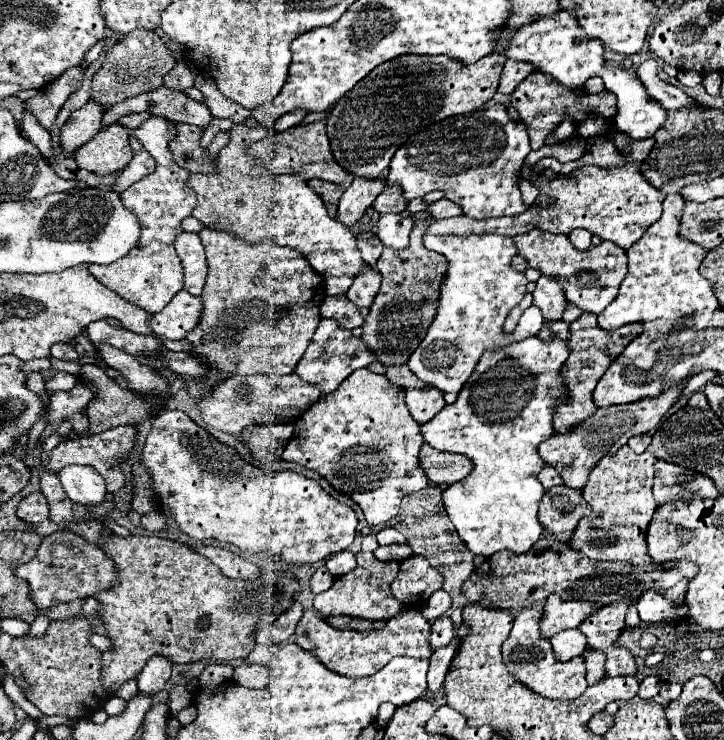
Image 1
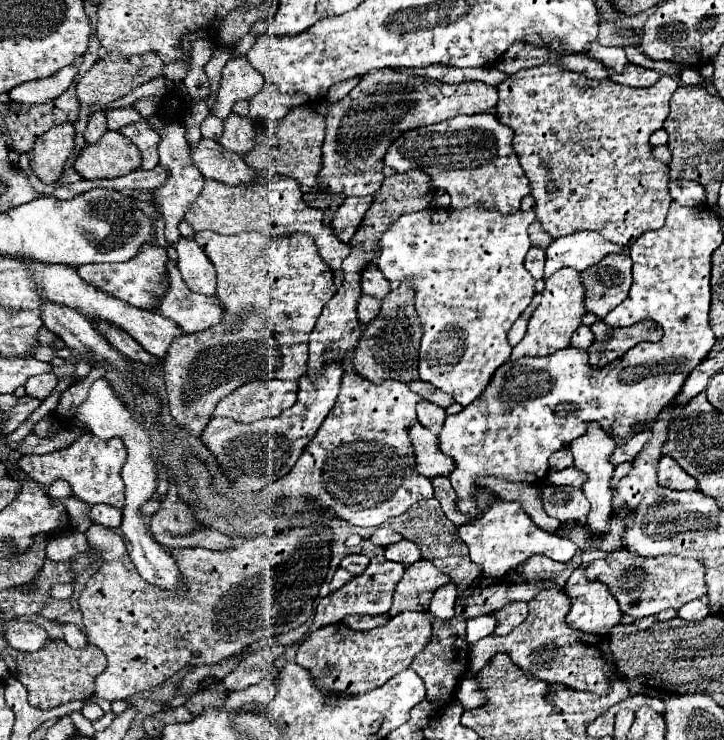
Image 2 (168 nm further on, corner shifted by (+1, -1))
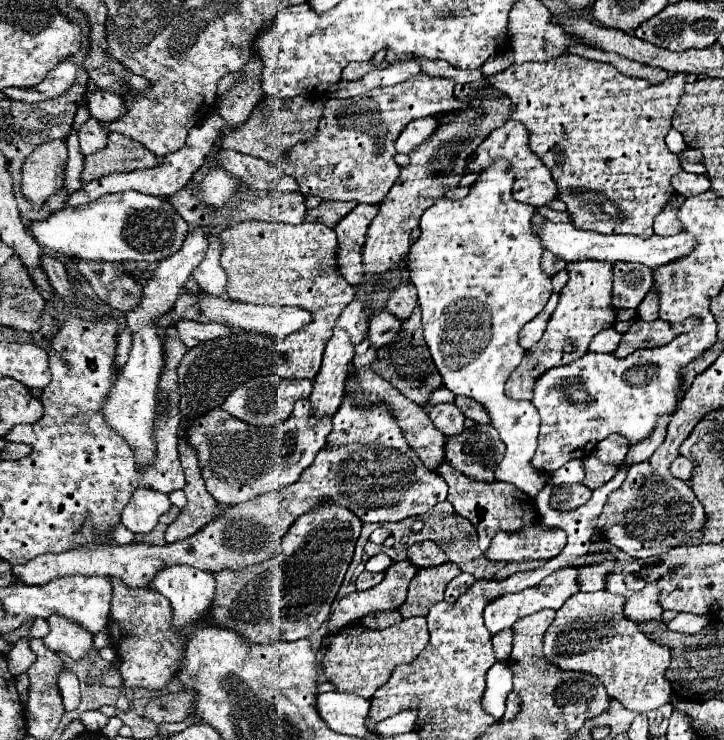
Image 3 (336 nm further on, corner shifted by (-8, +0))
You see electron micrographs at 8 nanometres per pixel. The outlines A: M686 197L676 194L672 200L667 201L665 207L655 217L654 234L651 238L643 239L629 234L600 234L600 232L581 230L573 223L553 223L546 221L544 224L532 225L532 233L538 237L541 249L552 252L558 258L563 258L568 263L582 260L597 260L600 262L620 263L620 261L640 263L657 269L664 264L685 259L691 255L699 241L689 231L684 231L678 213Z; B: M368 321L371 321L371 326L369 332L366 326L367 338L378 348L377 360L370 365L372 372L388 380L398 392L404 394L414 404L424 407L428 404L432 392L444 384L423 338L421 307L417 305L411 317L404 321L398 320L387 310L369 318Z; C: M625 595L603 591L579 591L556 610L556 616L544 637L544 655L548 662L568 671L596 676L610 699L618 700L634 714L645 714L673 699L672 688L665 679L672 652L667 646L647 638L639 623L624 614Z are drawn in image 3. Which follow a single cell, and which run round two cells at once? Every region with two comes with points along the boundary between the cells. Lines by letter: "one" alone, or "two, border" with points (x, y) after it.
A: two, border (683, 231), (664, 236), (654, 233)
B: two, border (402, 321), (400, 332), (395, 340), (378, 348)
C: one

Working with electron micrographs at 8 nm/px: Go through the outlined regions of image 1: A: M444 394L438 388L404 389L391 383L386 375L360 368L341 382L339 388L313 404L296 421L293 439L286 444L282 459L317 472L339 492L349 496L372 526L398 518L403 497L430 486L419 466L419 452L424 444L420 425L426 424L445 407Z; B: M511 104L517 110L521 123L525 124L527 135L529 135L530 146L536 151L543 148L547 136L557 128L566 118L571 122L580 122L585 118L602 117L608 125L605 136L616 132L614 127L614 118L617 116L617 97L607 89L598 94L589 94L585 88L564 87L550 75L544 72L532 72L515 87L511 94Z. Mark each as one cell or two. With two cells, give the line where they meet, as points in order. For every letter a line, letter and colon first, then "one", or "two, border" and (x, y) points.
A: two, border (406, 389), (404, 395), (406, 407), (410, 415), (420, 424)
B: one

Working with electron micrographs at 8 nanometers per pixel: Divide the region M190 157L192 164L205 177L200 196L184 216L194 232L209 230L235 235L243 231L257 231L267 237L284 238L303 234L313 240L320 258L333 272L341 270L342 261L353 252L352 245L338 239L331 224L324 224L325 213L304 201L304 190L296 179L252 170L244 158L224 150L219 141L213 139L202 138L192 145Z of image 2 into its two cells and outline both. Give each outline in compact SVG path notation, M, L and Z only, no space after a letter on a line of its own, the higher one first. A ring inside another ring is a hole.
M202 138L190 147L192 164L200 170L205 179L215 179L226 185L251 183L256 171L236 153L224 150L219 141Z
M260 170L256 171L255 179L246 184L226 185L226 183L215 179L205 179L200 196L192 203L184 216L184 220L190 223L190 226L194 228L194 232L209 230L224 235L235 235L243 233L243 231L257 231L267 237L285 238L299 236L299 234L309 236L313 240L313 244L316 245L317 252L320 254L320 258L324 260L325 265L333 269L333 272L338 272L341 270L342 261L353 252L353 247L349 243L343 243L338 239L336 233L332 230L331 224L324 224L325 213L321 212L319 208L310 207L304 201L303 192L303 188L296 179L282 175L269 175L268 172Z

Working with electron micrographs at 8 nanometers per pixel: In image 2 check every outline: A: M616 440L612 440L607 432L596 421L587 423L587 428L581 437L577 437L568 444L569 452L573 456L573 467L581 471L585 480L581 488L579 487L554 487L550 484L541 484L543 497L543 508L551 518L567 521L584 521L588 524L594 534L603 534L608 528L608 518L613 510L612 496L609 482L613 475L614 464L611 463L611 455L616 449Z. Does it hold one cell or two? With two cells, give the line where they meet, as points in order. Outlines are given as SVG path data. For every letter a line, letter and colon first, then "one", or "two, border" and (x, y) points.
A: two, border (581, 488), (580, 490), (590, 506), (583, 518), (584, 520)

